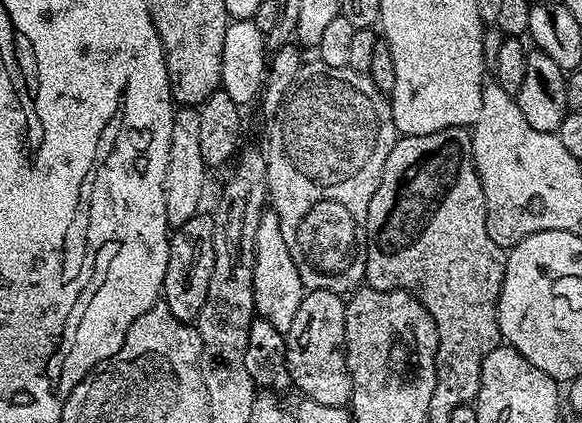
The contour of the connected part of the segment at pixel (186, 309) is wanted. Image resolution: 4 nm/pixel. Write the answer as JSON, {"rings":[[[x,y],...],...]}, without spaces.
{"rings":[[[196,215],[188,219],[188,223],[177,226],[170,239],[168,255],[168,271],[164,275],[164,283],[160,294],[161,300],[176,315],[176,319],[187,323],[193,322],[204,307],[204,299],[208,299],[208,282],[212,279],[212,267],[216,259],[214,250],[213,216]]]}

